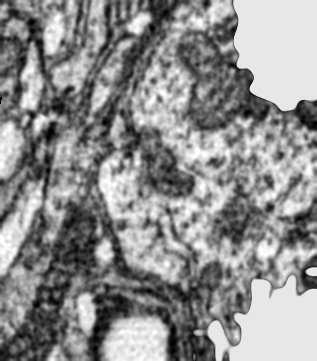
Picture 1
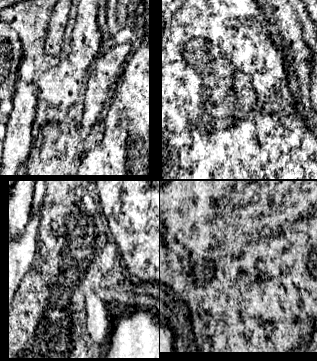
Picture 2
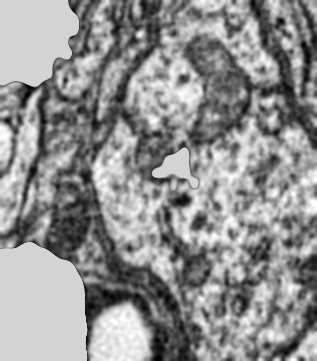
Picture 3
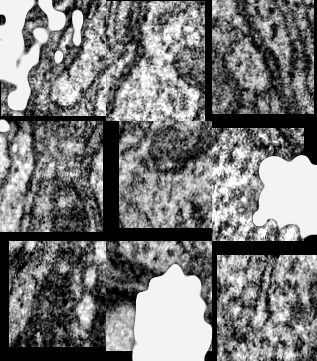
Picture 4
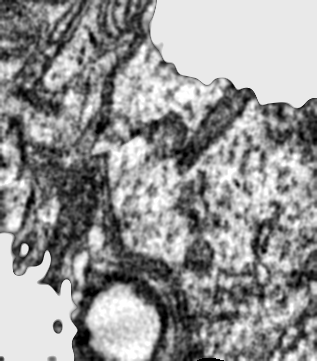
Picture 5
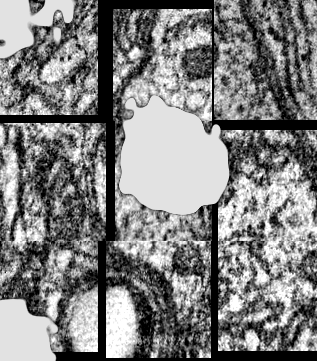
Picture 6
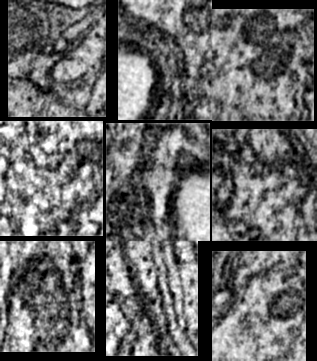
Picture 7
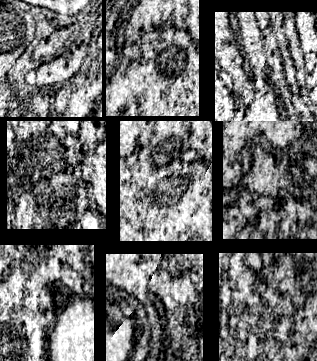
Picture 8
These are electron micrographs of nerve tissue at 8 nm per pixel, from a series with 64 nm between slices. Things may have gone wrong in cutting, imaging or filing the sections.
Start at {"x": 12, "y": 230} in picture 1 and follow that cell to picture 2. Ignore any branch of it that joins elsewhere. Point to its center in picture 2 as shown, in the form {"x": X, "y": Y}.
{"x": 17, "y": 257}

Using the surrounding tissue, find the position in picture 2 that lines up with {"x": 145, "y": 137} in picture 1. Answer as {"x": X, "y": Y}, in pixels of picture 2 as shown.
{"x": 144, "y": 140}

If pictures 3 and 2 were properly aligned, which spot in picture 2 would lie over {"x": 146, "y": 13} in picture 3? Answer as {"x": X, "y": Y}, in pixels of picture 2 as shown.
{"x": 125, "y": 18}

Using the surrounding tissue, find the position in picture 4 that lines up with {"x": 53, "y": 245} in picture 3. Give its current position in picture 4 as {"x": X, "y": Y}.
{"x": 68, "y": 247}

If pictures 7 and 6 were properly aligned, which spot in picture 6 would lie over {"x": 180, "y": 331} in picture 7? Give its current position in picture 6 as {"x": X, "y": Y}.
{"x": 302, "y": 95}

